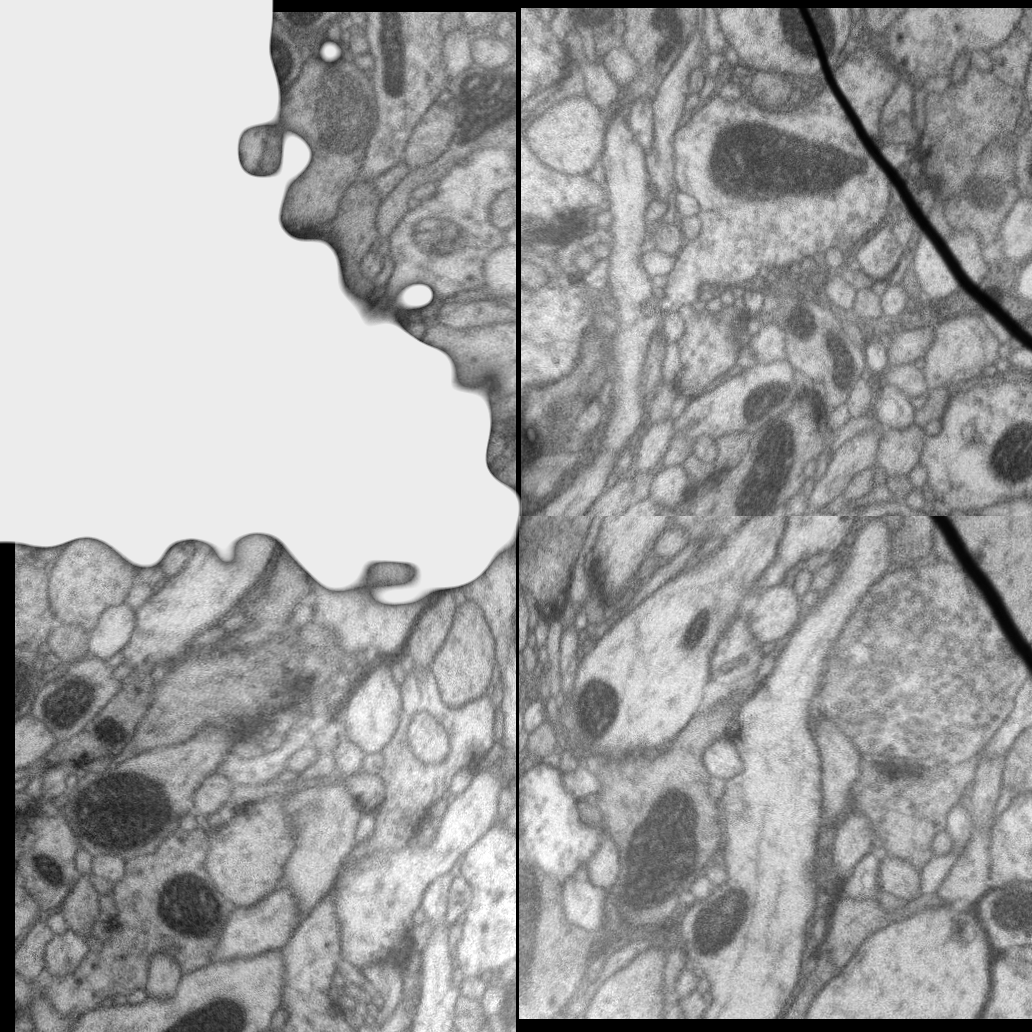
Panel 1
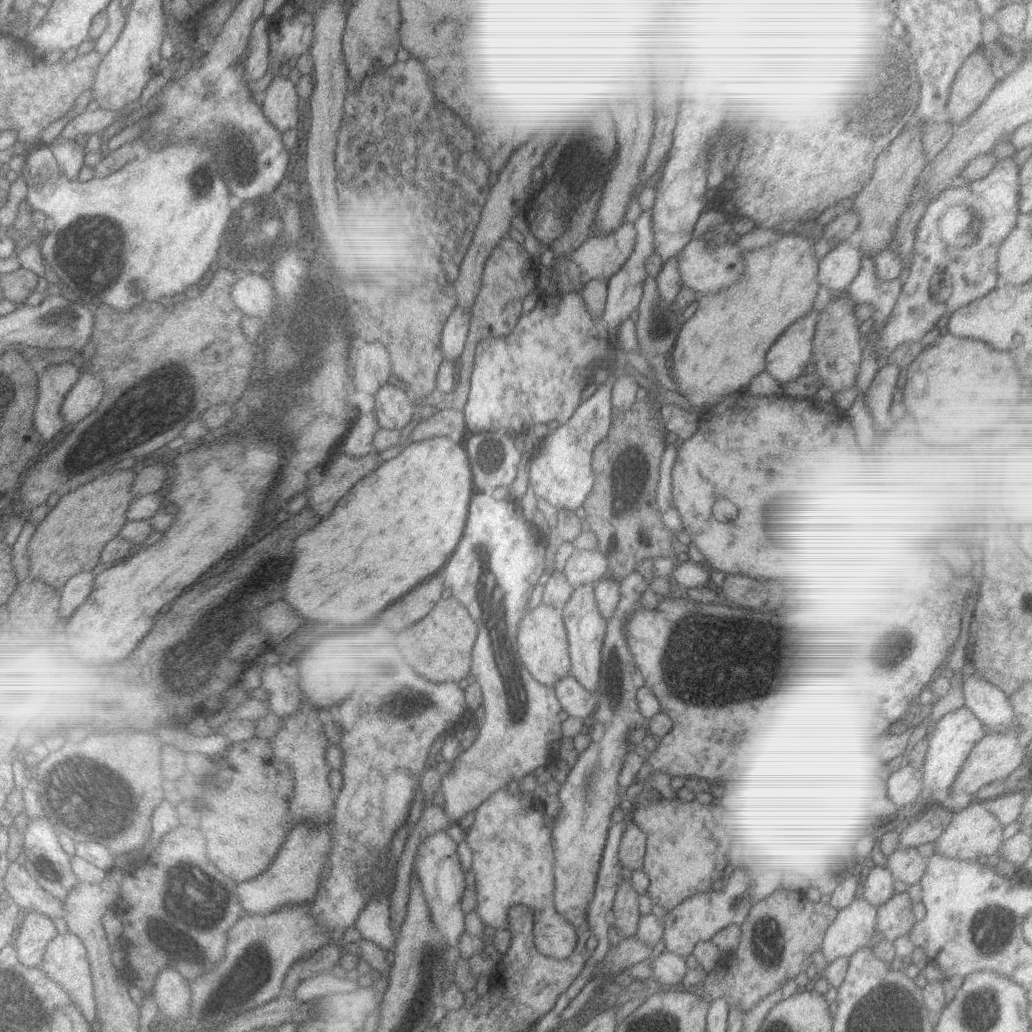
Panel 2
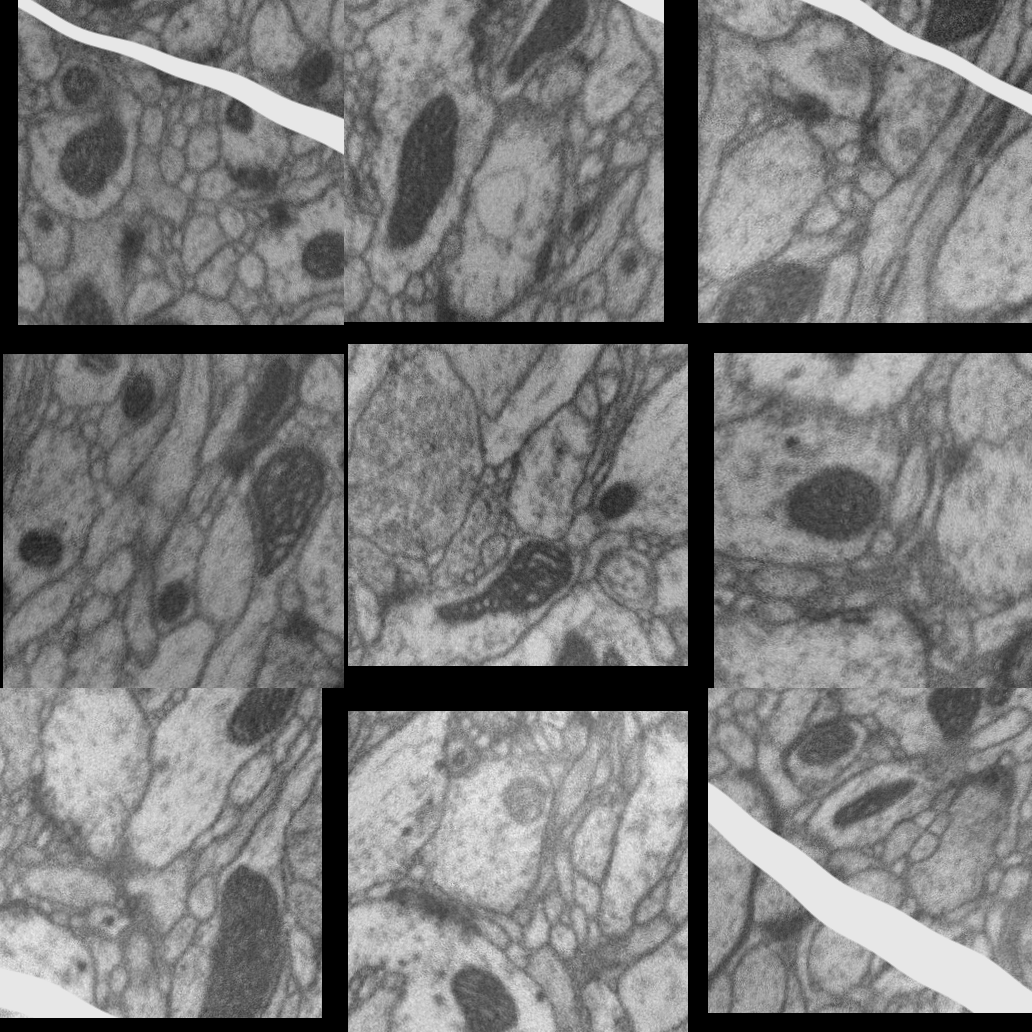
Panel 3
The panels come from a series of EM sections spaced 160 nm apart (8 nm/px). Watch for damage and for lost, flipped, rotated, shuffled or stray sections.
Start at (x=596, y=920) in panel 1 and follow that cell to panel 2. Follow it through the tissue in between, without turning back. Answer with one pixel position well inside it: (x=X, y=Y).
(x=56, y=380)

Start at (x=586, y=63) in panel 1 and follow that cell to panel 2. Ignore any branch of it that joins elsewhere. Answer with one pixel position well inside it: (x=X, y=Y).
(x=558, y=590)

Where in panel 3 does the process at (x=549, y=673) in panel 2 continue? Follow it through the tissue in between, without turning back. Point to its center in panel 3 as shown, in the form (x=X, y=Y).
(x=841, y=953)

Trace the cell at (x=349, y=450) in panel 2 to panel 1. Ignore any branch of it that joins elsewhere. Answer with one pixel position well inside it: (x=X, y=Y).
(x=863, y=885)

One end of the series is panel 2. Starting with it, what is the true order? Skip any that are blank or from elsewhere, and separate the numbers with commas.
2, 1, 3

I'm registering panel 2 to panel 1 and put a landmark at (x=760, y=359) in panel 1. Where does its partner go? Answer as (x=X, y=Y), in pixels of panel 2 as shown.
(x=734, y=861)

